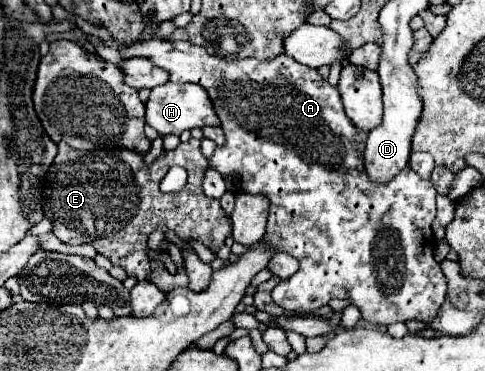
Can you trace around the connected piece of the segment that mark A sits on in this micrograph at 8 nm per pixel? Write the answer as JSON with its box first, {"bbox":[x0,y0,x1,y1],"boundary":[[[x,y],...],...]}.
{"bbox":[117,39,445,325],"boundary":[[[145,39],[145,41],[135,41],[131,45],[121,45],[117,49],[119,49],[119,53],[125,59],[131,59],[131,57],[145,57],[145,59],[149,59],[153,65],[165,69],[169,73],[171,81],[199,83],[209,93],[209,97],[211,97],[211,101],[215,105],[215,113],[219,115],[219,119],[223,123],[225,137],[227,137],[225,147],[217,147],[215,149],[213,157],[209,159],[209,167],[217,169],[223,177],[237,175],[239,181],[241,181],[241,191],[243,193],[265,195],[271,201],[269,223],[267,223],[267,233],[265,233],[263,241],[269,243],[271,247],[279,249],[279,251],[285,251],[285,253],[293,255],[301,263],[299,271],[293,277],[281,281],[273,289],[273,301],[277,305],[281,305],[283,309],[287,309],[291,313],[309,315],[309,313],[321,309],[323,305],[327,305],[331,299],[347,299],[349,297],[351,303],[355,307],[359,307],[363,319],[367,319],[369,323],[377,323],[377,325],[391,325],[391,323],[397,323],[397,321],[423,321],[423,323],[429,323],[429,321],[433,321],[433,317],[437,317],[437,311],[441,309],[441,305],[445,301],[445,275],[443,275],[439,263],[433,257],[435,237],[433,237],[433,231],[431,231],[431,223],[435,219],[435,197],[437,197],[437,191],[431,185],[431,181],[421,179],[409,167],[405,167],[395,179],[391,179],[391,183],[375,185],[375,183],[369,181],[369,177],[367,177],[367,173],[363,169],[363,159],[357,153],[357,127],[347,119],[347,115],[343,111],[343,103],[341,103],[341,97],[339,97],[339,91],[335,87],[331,87],[317,73],[317,69],[301,65],[293,57],[287,57],[287,55],[279,55],[279,57],[267,59],[267,61],[259,61],[259,59],[233,59],[233,61],[225,61],[225,59],[217,59],[217,57],[207,55],[205,49],[199,49],[195,45],[187,45],[187,41]]]}

